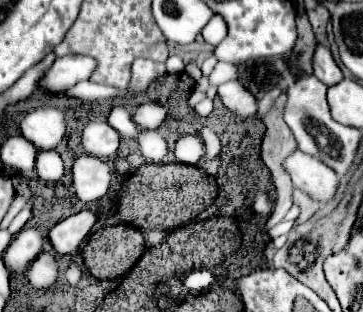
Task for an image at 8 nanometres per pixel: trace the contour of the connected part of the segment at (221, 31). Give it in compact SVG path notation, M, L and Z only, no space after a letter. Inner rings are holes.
M212 16L210 22L206 24L206 28L202 28L202 36L208 44L216 46L218 42L224 40L226 36L226 26L224 26L224 20L220 16Z

